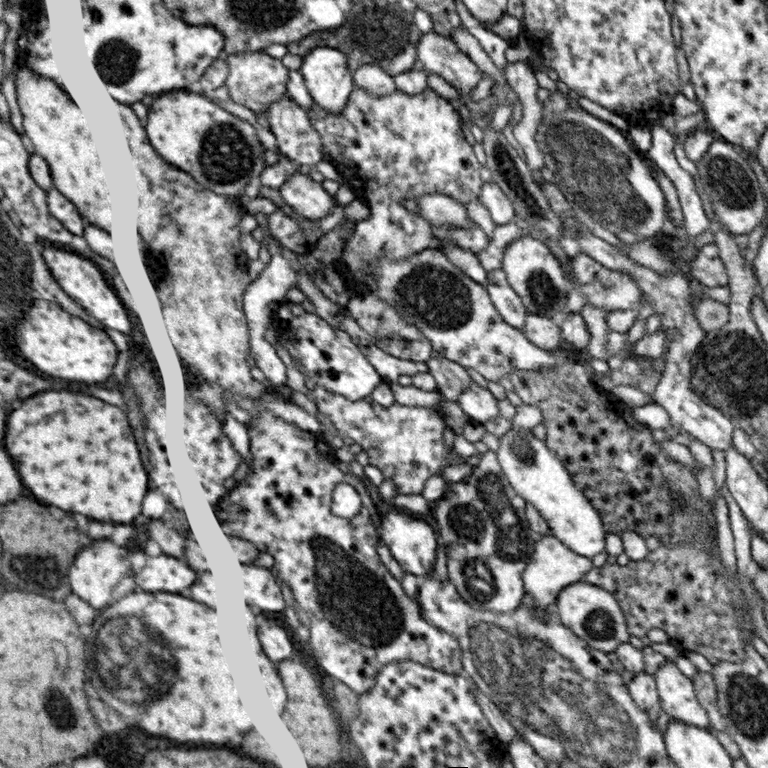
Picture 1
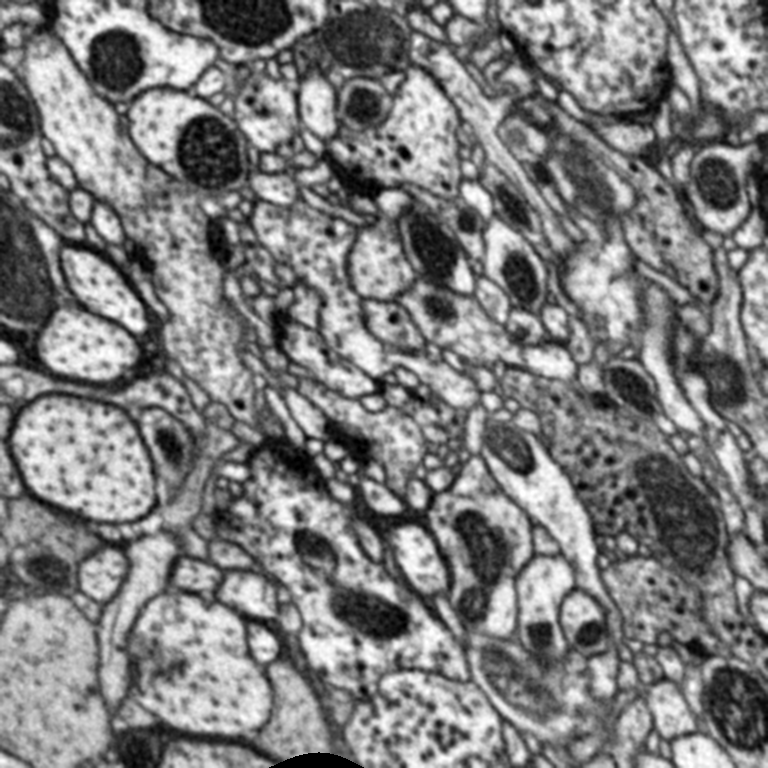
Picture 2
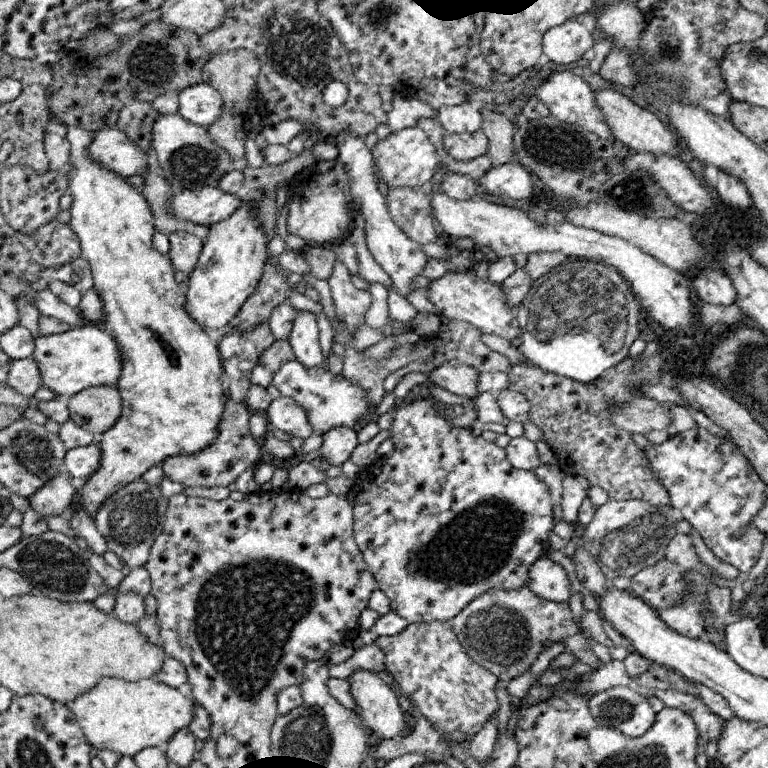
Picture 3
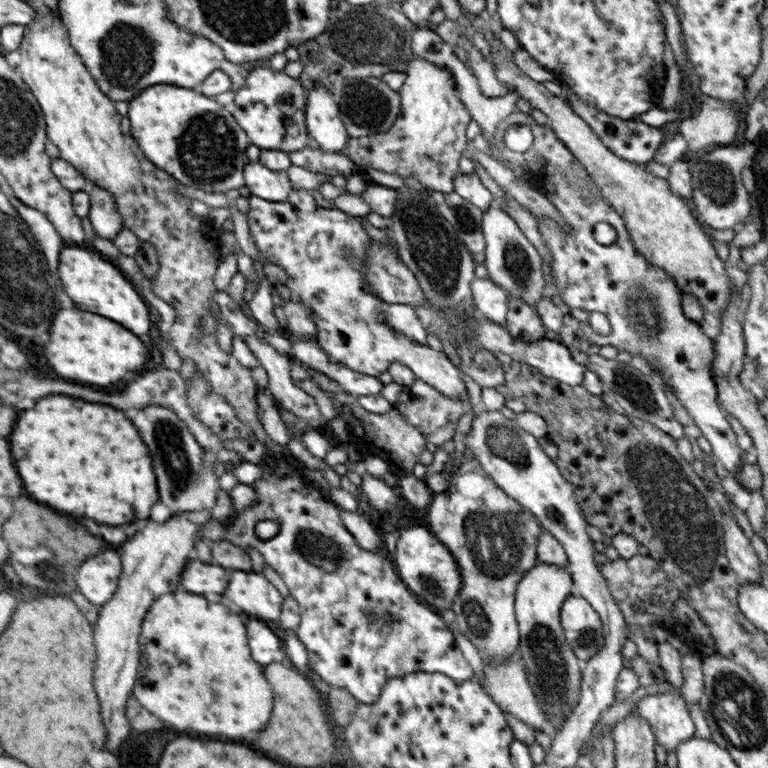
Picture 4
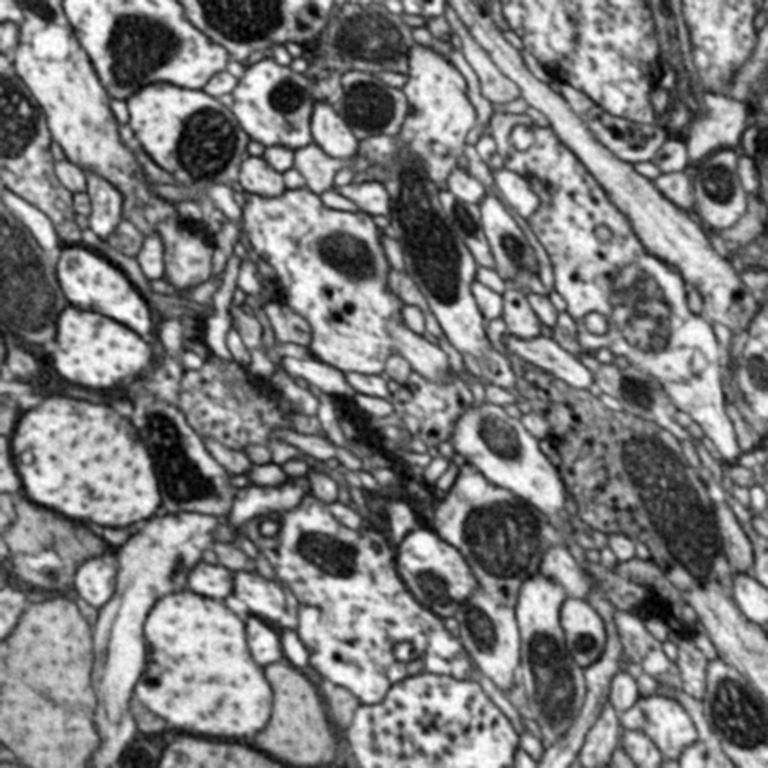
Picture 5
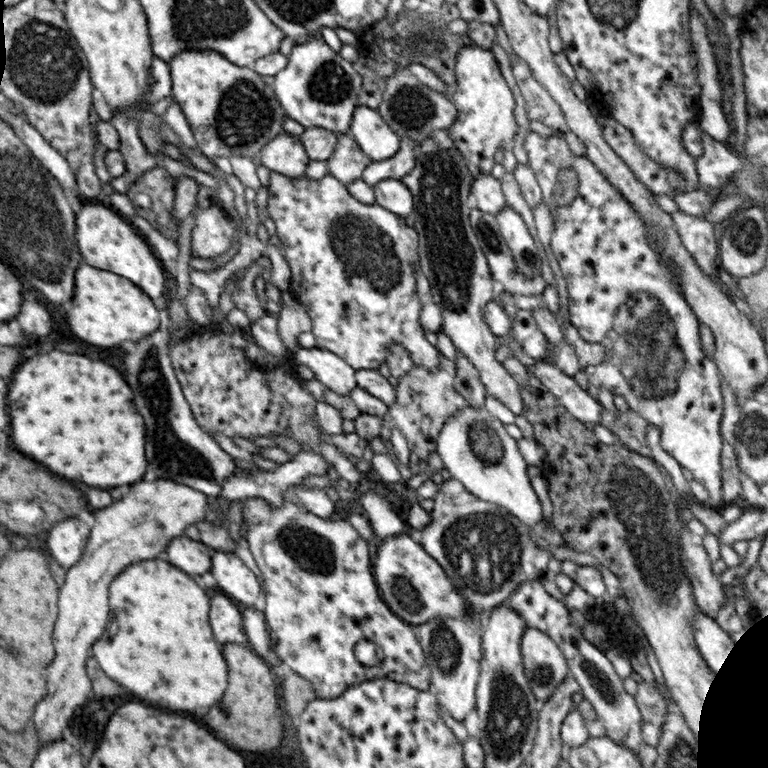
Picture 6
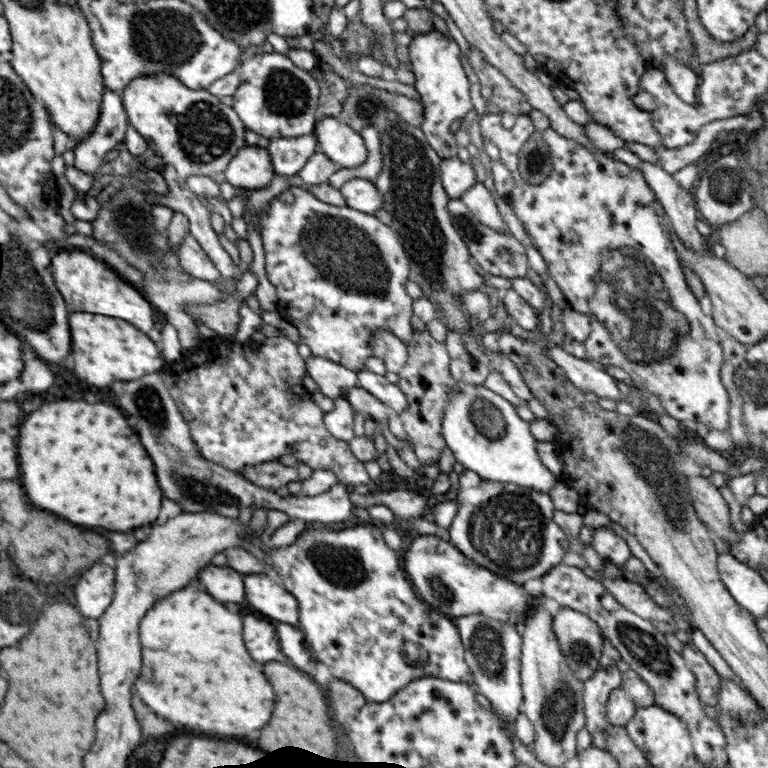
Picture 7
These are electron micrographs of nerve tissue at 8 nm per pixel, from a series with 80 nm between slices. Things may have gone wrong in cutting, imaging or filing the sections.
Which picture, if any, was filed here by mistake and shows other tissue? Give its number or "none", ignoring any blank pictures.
3

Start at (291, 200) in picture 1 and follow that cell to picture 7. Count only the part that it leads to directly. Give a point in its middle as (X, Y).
(252, 169)

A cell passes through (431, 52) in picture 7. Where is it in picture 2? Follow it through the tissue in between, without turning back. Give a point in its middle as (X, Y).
(418, 144)

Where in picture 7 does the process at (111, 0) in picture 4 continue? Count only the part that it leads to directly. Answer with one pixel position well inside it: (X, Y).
(165, 36)

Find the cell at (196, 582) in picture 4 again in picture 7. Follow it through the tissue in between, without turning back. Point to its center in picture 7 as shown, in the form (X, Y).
(224, 584)

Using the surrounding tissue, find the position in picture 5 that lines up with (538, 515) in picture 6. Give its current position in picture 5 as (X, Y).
(556, 491)

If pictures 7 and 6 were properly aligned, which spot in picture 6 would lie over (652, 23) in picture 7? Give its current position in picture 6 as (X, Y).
(702, 67)

